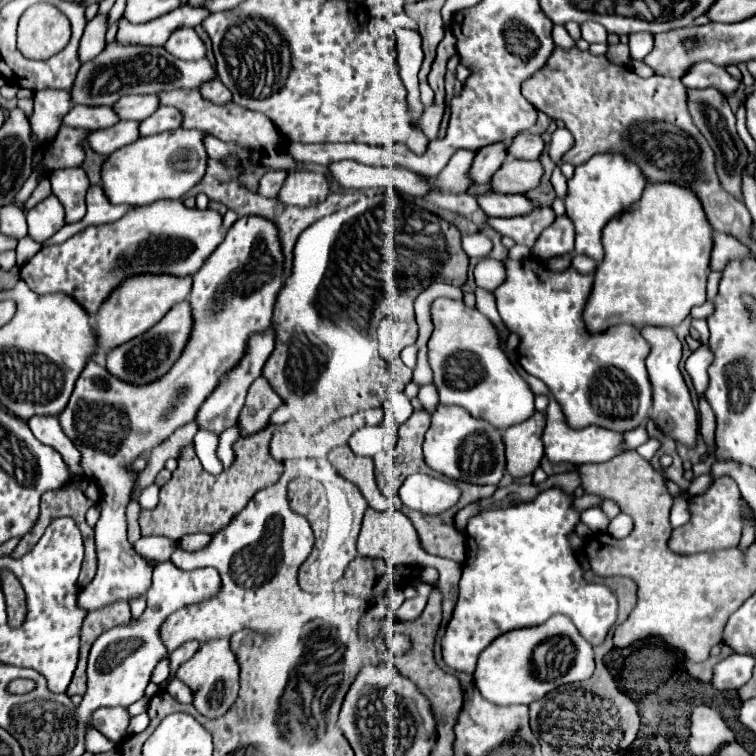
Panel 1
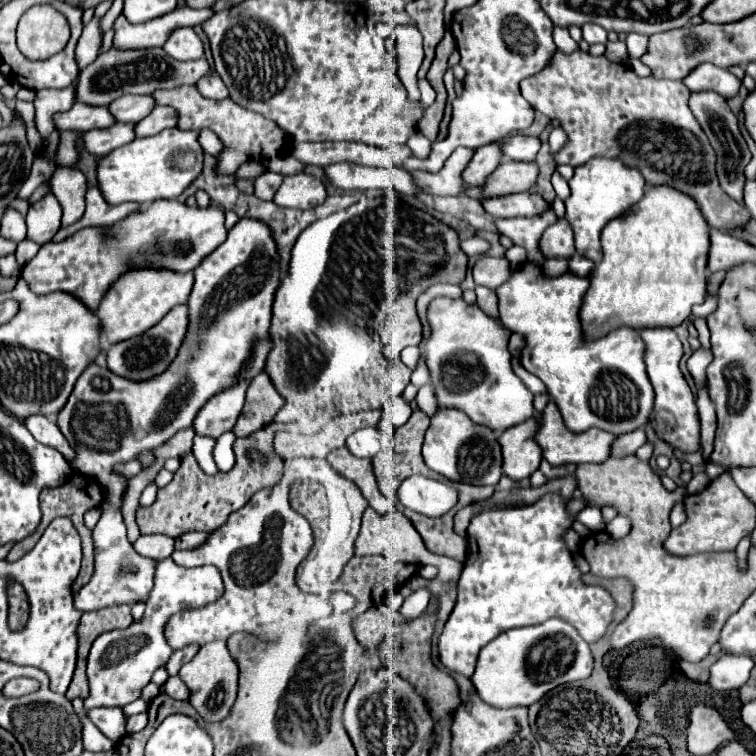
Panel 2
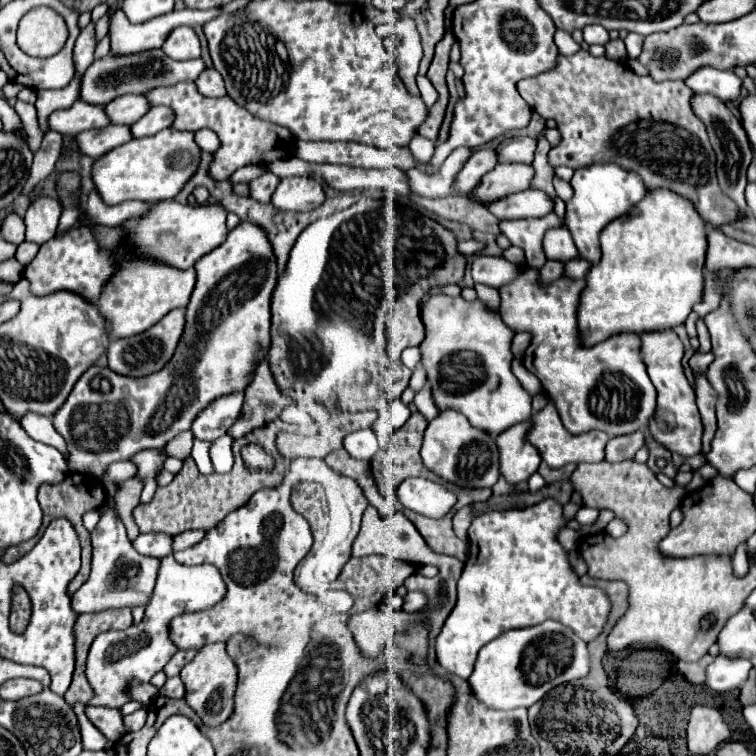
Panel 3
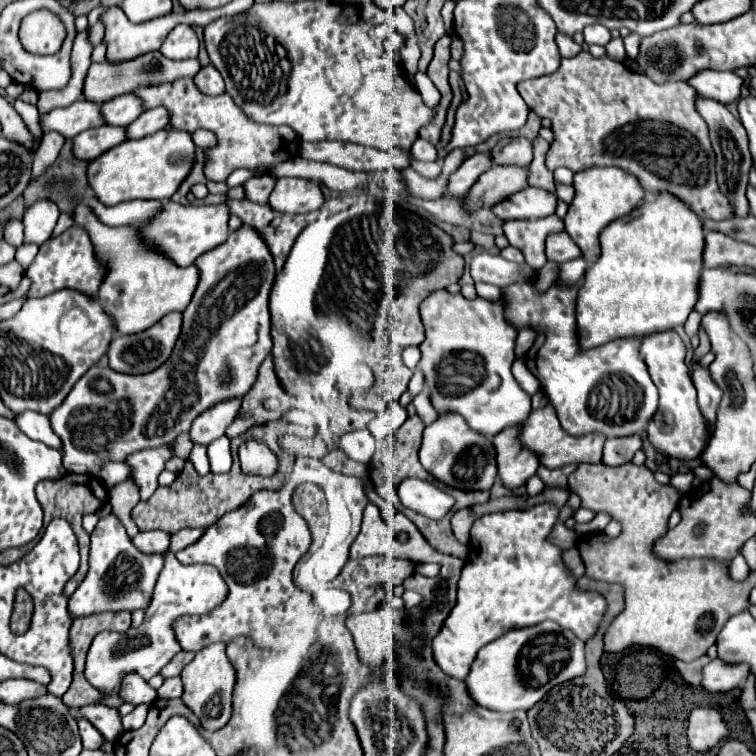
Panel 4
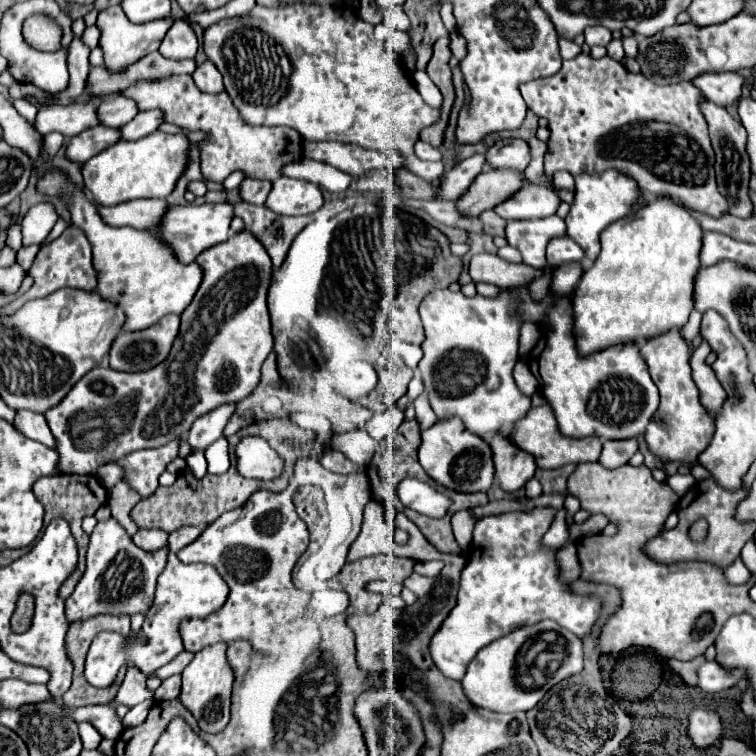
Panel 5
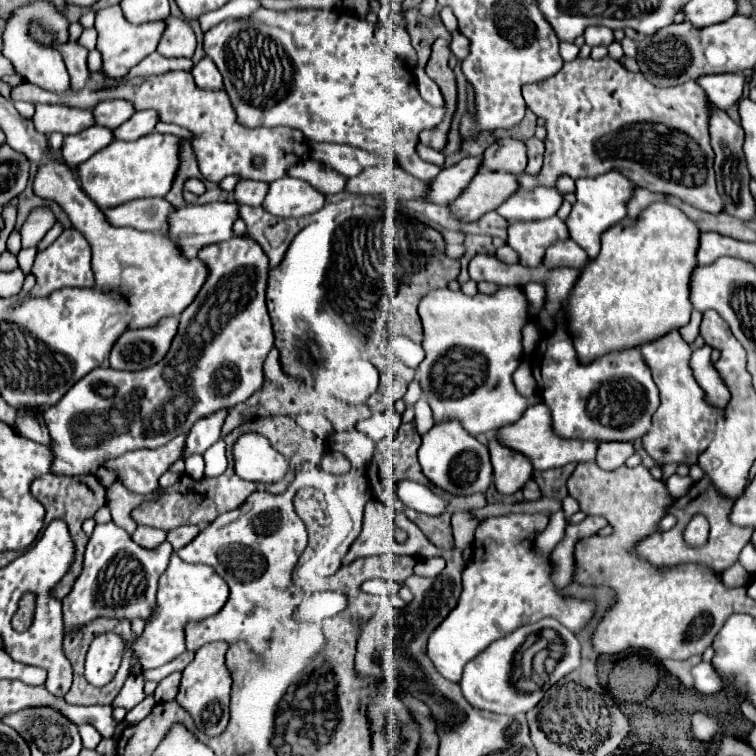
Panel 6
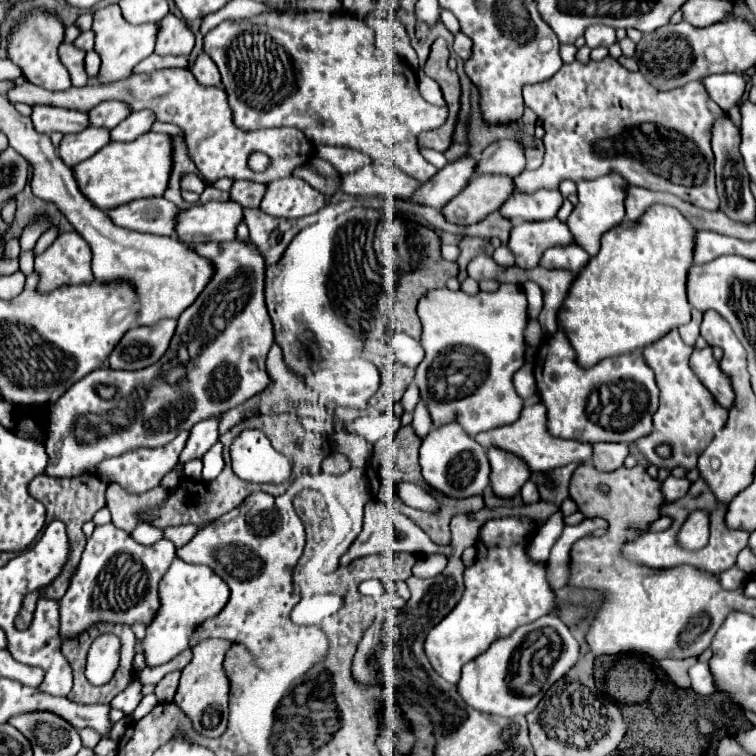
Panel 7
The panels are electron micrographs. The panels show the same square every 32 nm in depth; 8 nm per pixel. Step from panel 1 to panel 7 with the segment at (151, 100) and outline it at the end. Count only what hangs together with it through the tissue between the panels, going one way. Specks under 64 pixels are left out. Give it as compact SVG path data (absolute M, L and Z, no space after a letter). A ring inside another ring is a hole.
M100 102L96 108L88 112L88 122L90 126L96 128L114 128L124 120L124 116L130 114L130 108L124 102Z

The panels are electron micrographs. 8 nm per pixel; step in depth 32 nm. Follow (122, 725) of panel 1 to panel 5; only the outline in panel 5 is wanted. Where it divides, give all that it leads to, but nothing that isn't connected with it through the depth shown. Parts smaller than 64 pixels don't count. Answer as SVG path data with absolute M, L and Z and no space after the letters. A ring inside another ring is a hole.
M82 706L82 708L66 708L66 712L72 716L74 722L90 722L102 738L116 740L122 732L122 722L116 718L114 706Z

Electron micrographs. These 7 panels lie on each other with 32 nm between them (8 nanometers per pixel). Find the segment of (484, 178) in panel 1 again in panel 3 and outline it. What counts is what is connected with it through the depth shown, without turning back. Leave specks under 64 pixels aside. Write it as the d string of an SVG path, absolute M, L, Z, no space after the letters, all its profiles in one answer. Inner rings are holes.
M492 148L476 150L466 160L466 164L462 166L462 170L456 174L456 180L454 180L456 194L468 194L480 182L480 178L486 172L490 172L496 164L498 164L498 160L496 160L496 152Z

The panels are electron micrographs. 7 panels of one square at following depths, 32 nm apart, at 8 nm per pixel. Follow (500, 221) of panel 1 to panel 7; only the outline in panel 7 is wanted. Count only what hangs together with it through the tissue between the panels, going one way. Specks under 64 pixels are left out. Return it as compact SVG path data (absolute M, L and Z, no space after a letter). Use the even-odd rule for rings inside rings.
M552 218L548 222L522 222L512 228L508 248L516 256L516 266L530 270L538 262L540 252L552 246L574 244L574 236L564 222Z

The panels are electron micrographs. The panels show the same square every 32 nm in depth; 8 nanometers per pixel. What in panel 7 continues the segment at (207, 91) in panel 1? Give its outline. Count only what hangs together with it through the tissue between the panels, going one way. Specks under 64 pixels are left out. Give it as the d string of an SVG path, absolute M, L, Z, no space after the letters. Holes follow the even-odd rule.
M200 54L196 58L196 62L192 64L192 74L196 76L196 80L200 80L200 84L204 86L220 86L220 74L216 64L210 60L208 54Z

